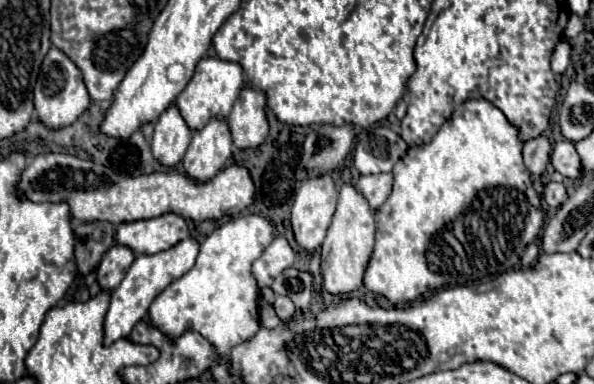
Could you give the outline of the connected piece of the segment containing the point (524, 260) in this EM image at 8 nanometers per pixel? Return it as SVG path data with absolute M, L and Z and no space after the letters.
M531 243L527 246L524 254L521 257L521 263L524 267L529 267L535 263L539 256L540 247L536 243Z

